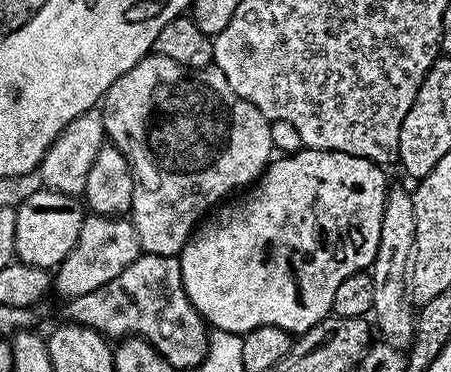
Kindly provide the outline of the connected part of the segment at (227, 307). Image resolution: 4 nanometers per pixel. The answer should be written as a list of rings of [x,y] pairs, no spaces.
[[[303,147],[297,153],[286,153],[270,160],[268,169],[257,178],[252,188],[244,194],[246,197],[234,209],[229,209],[226,213],[218,215],[218,229],[212,233],[209,229],[198,228],[190,236],[184,249],[181,250],[179,260],[183,271],[183,287],[193,306],[199,310],[201,316],[214,330],[222,329],[225,332],[240,335],[249,333],[253,329],[261,329],[264,325],[273,325],[277,329],[285,329],[291,335],[300,335],[318,325],[320,321],[330,316],[333,308],[333,296],[339,283],[343,283],[343,279],[347,279],[351,275],[366,272],[372,266],[375,255],[379,251],[379,231],[383,223],[383,207],[387,192],[385,172],[384,168],[378,167],[374,162],[367,159],[330,149]]]

